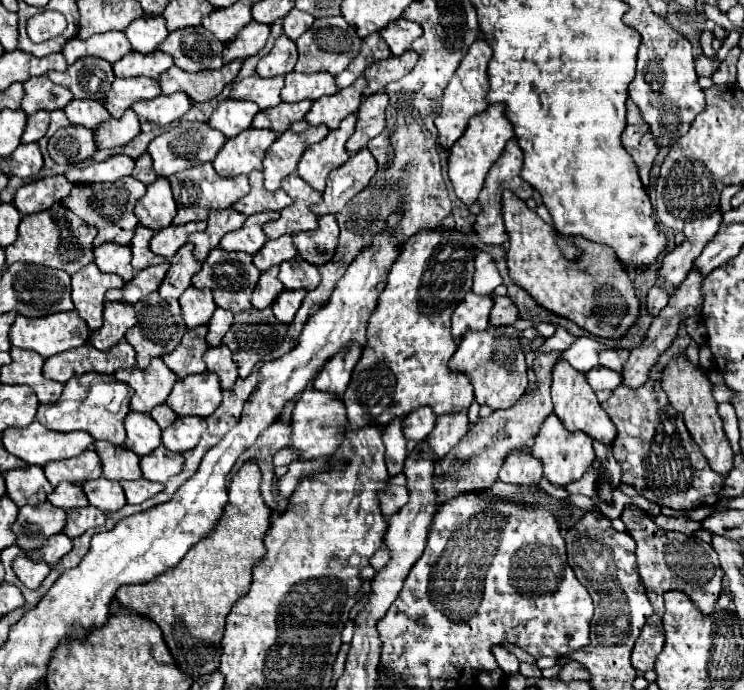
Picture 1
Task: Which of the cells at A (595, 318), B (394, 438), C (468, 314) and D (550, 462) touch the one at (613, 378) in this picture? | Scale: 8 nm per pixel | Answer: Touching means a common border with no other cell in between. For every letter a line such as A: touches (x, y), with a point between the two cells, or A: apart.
A: apart
B: apart
C: apart
D: apart

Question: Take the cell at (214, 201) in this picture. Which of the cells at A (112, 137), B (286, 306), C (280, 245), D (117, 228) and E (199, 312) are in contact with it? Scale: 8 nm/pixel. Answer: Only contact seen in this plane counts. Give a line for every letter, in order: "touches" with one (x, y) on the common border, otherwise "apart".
A: apart
B: apart
C: apart
D: apart
E: apart

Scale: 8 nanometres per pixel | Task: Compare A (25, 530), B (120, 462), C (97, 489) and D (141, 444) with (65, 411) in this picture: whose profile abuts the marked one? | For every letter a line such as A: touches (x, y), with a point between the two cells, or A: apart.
A: apart
B: touches (109, 442)
C: apart
D: touches (124, 427)

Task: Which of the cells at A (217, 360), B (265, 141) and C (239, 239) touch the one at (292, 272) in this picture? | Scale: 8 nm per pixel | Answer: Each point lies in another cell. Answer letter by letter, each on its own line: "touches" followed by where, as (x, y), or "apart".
A: apart
B: apart
C: apart

